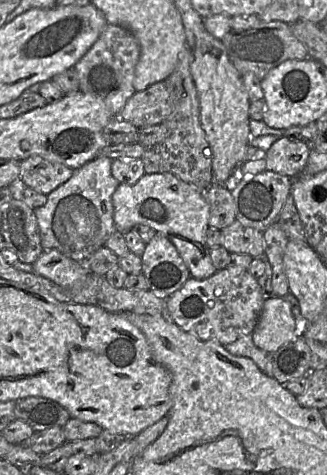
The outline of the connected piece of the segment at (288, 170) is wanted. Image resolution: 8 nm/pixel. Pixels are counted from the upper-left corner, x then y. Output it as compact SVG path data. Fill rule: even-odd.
M285 136L276 141L265 152L266 170L295 179L301 175L309 158L310 143Z

